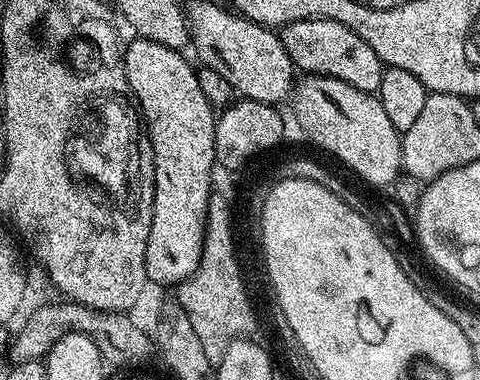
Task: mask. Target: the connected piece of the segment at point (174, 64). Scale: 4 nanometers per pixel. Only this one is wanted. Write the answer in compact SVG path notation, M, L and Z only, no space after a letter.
M135 38L132 44L126 45L124 54L125 74L131 87L131 95L138 104L138 111L143 114L147 123L145 135L151 140L151 149L155 159L155 201L151 229L147 239L147 278L152 285L172 284L178 286L191 277L201 262L203 235L207 221L207 207L213 191L210 171L215 165L215 122L216 109L201 94L199 73L189 61L183 57L182 51L161 46L146 38Z

